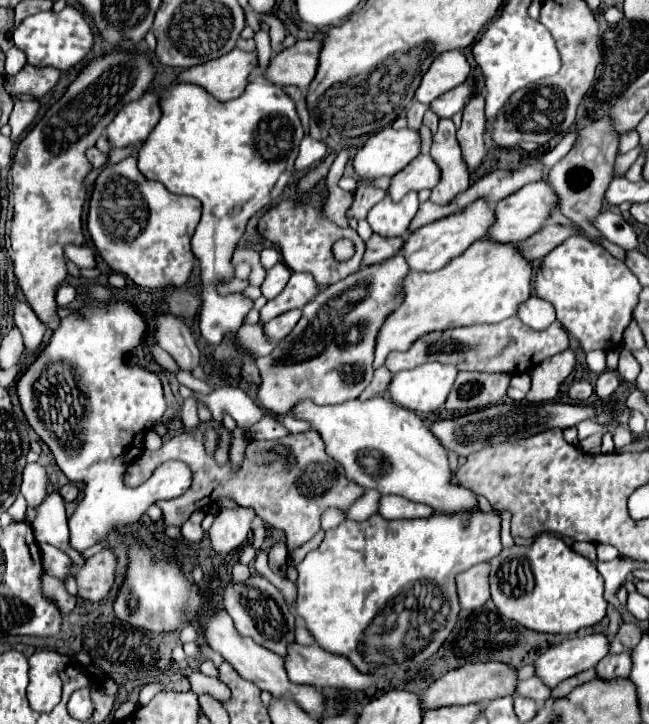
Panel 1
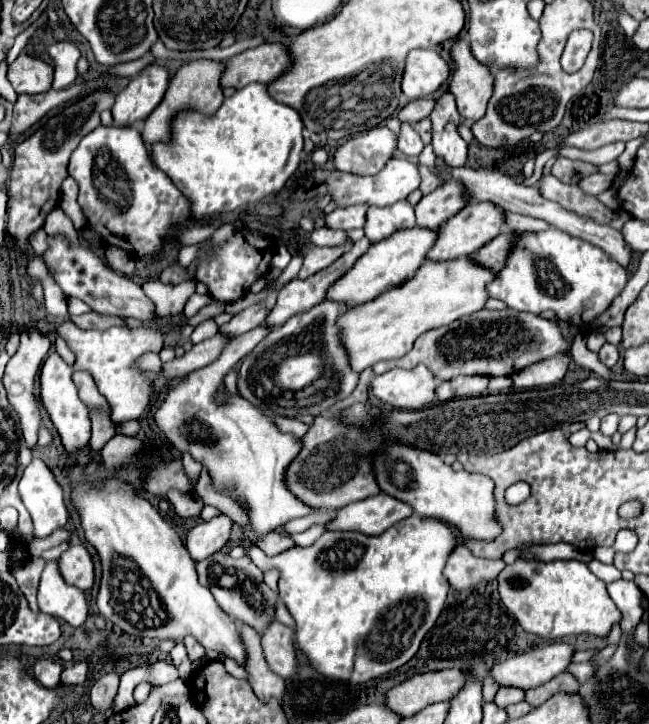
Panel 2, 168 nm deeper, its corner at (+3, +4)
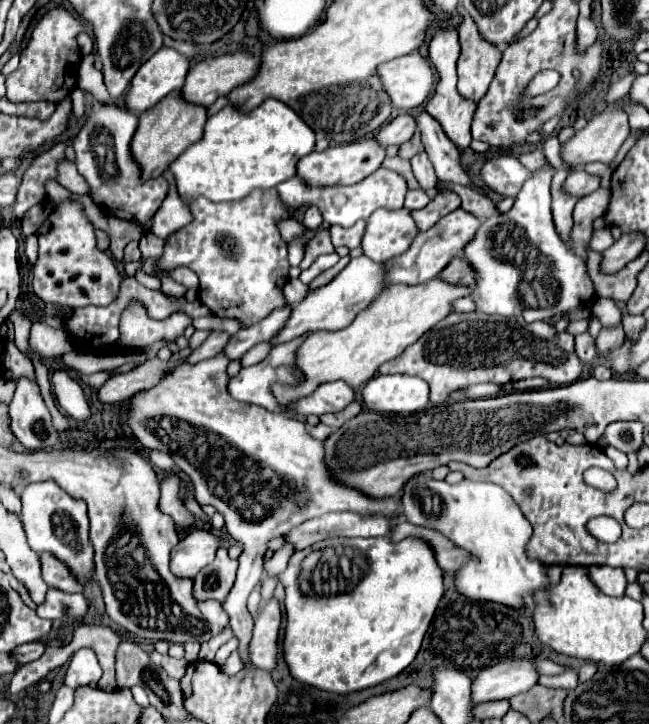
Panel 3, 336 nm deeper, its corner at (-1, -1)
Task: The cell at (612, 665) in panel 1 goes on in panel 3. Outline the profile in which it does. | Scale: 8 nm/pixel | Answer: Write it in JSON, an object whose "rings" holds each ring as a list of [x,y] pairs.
{"rings":[[[568,669],[566,673],[554,675],[554,677],[542,675],[538,683],[544,685],[544,687],[554,687],[554,689],[576,689],[576,685],[578,685],[578,671],[576,669]]]}

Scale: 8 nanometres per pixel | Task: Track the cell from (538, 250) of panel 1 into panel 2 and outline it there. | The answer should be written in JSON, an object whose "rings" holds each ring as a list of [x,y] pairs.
{"rings":[[[500,234],[494,240],[490,240],[480,252],[474,252],[474,256],[468,256],[468,260],[476,262],[478,266],[484,266],[484,268],[488,268],[492,272],[498,272],[502,268],[502,264],[504,264],[508,248],[512,248],[512,244],[510,244],[512,240],[514,240],[512,234],[510,236]]]}

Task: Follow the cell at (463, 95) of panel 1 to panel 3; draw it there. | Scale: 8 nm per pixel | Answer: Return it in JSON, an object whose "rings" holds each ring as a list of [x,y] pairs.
{"rings":[[[402,113],[396,119],[392,119],[390,123],[382,125],[378,131],[378,139],[380,143],[388,145],[402,145],[404,141],[408,141],[416,131],[416,117],[412,113]]]}

